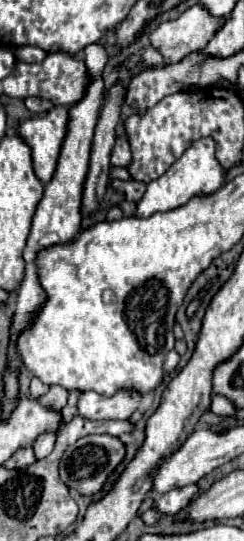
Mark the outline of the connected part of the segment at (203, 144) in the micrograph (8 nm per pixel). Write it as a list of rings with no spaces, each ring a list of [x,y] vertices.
[[[198,139],[184,151],[184,155],[162,177],[148,183],[148,189],[138,203],[136,215],[138,217],[150,217],[158,211],[178,209],[178,207],[186,205],[194,195],[214,193],[216,189],[220,189],[224,185],[224,181],[226,181],[226,169],[220,167],[220,163],[216,159],[214,139]]]

